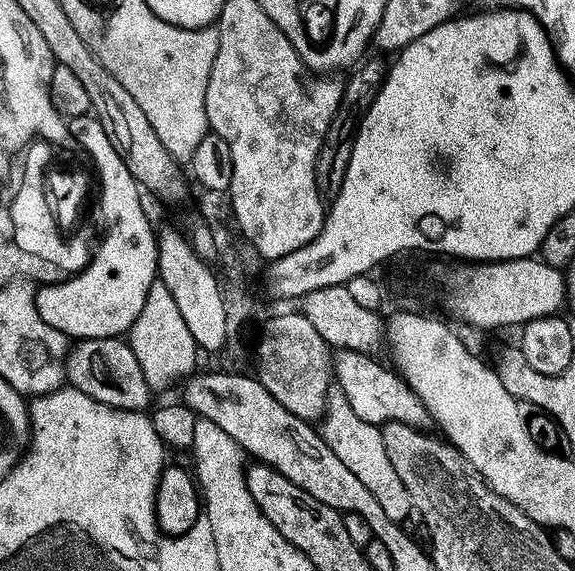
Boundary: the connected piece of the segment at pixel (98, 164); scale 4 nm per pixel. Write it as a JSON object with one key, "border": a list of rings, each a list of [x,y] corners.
{"border":[[[97,117],[69,118],[70,136],[73,144],[83,145],[94,169],[98,172],[98,181],[102,184],[102,213],[106,216],[106,234],[97,242],[90,260],[82,269],[75,272],[66,281],[58,285],[43,285],[35,292],[34,306],[38,308],[40,319],[65,333],[67,338],[83,337],[122,337],[136,323],[136,315],[144,308],[144,299],[148,299],[148,287],[158,275],[158,239],[155,226],[150,226],[150,217],[142,206],[143,190],[138,180],[124,167],[124,159],[116,155],[116,147],[108,139],[108,131],[100,127]]]}

